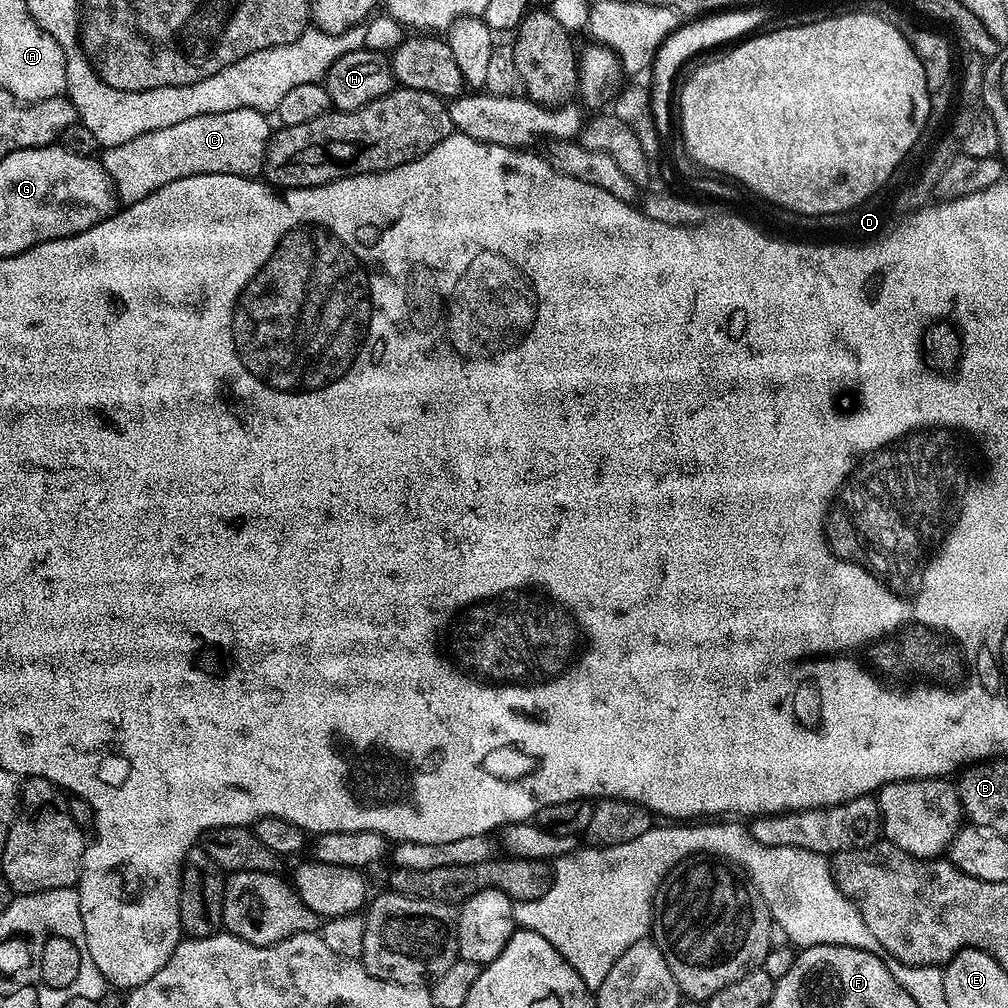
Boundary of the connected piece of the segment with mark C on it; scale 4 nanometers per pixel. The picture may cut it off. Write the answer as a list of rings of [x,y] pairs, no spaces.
[[[253,108],[226,110],[222,114],[202,114],[178,126],[166,126],[150,134],[138,134],[122,146],[103,149],[102,163],[110,174],[112,185],[121,205],[127,206],[146,198],[154,190],[174,182],[178,178],[190,178],[198,174],[234,174],[235,176],[255,177],[263,169],[268,141],[272,139],[273,125],[268,125],[269,117]]]

